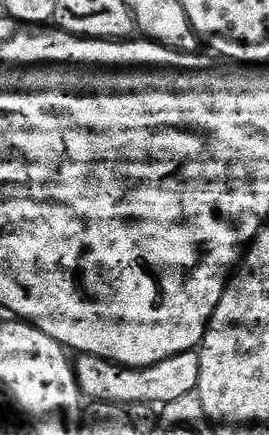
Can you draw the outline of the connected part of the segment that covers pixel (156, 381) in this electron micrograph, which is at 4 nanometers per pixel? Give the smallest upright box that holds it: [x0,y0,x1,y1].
[74,350,202,408]

